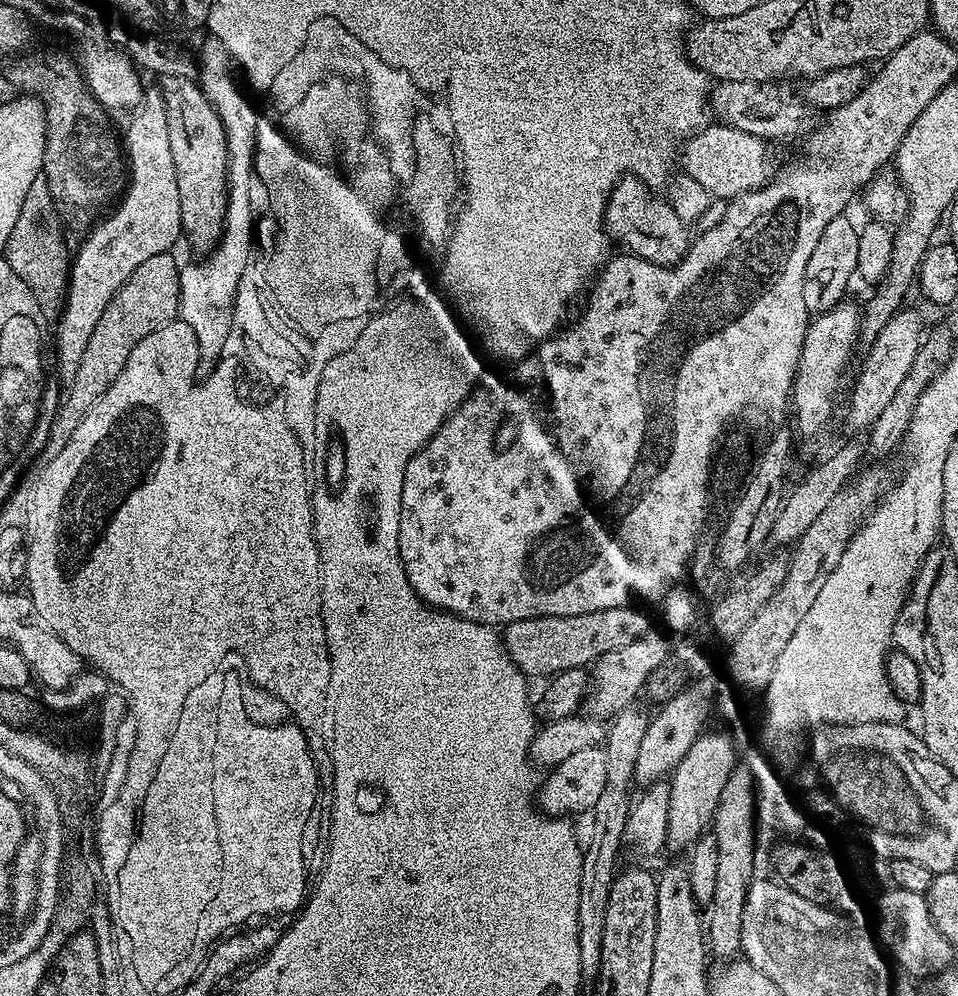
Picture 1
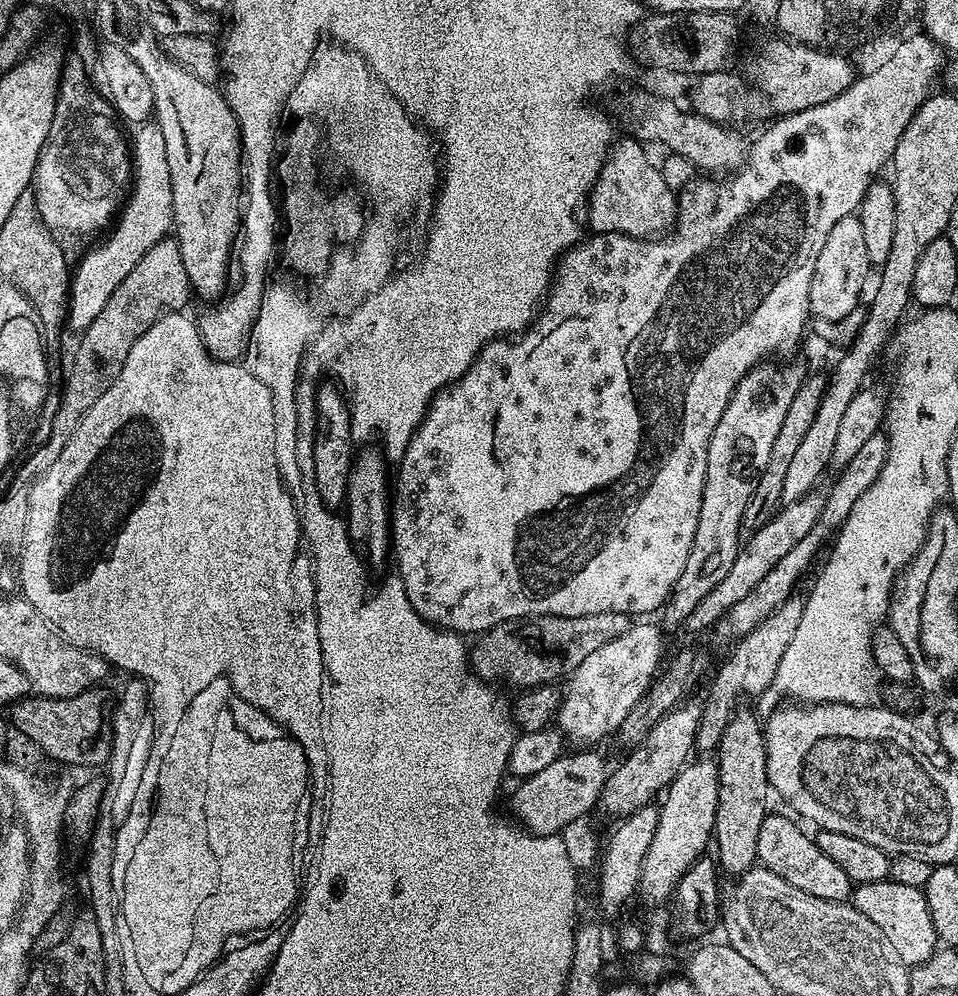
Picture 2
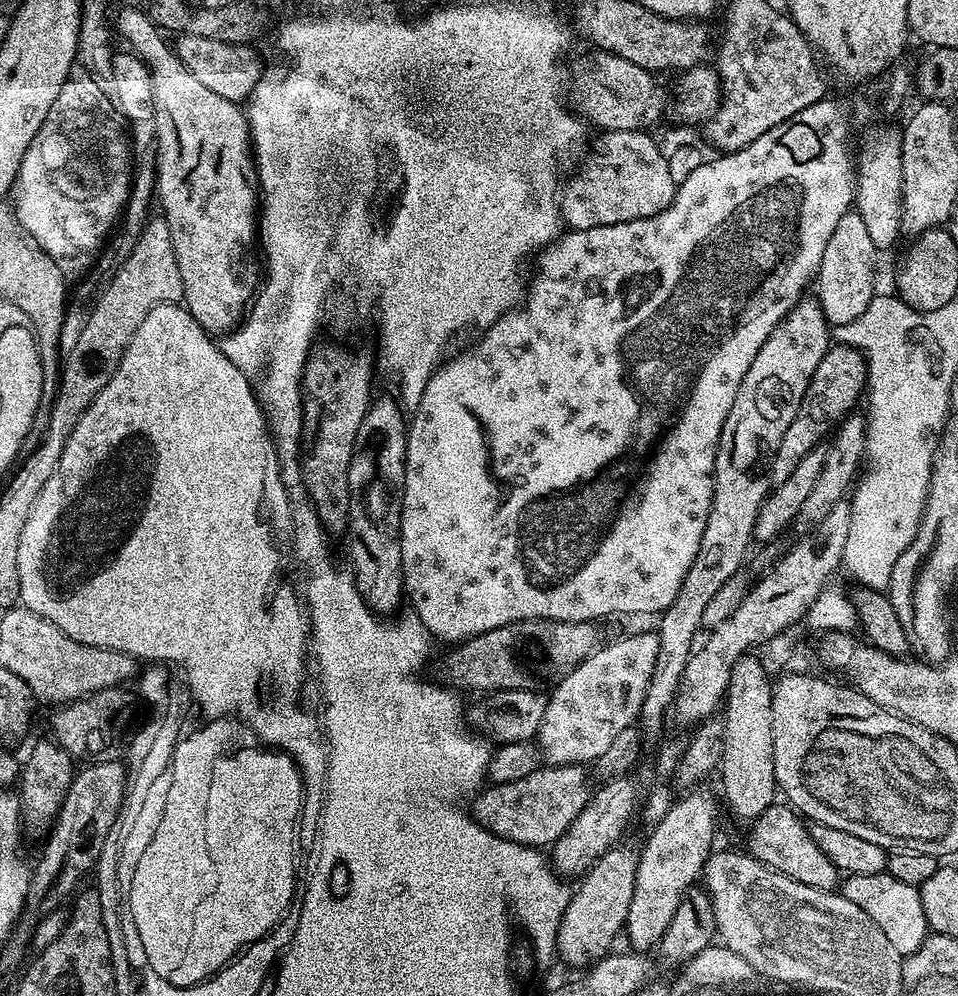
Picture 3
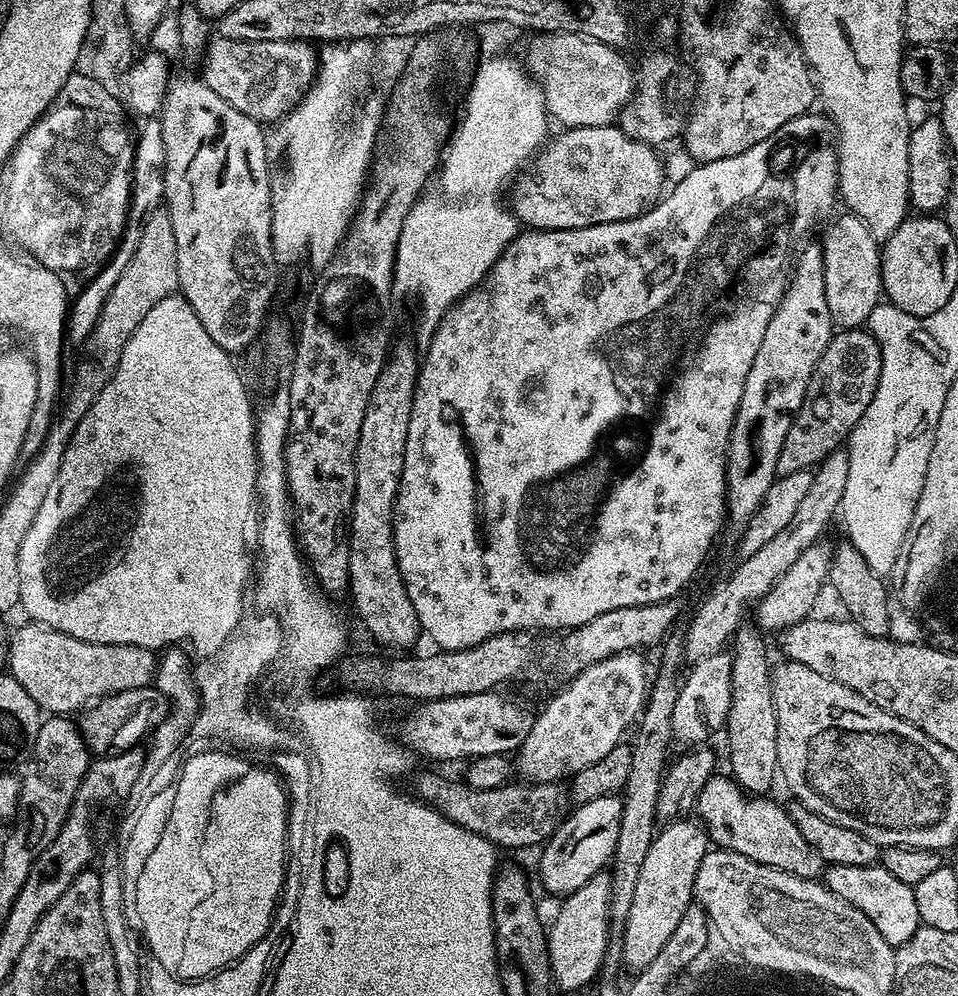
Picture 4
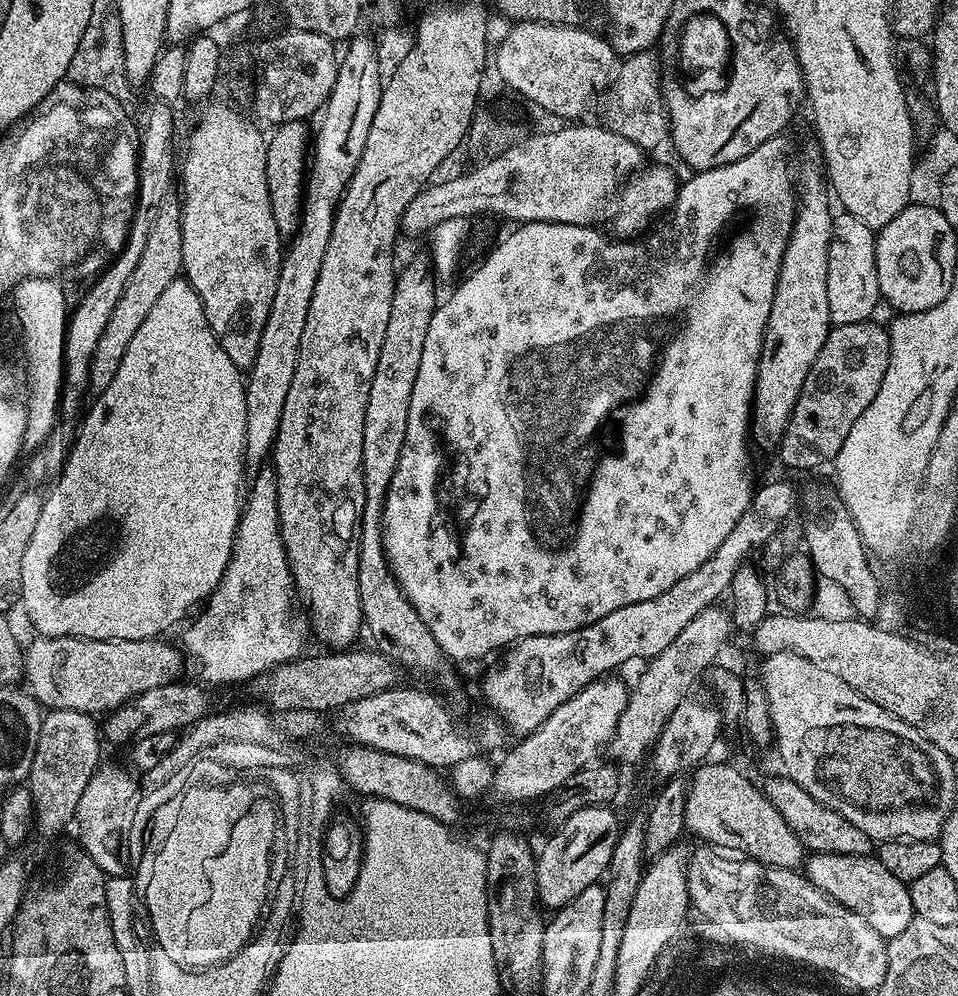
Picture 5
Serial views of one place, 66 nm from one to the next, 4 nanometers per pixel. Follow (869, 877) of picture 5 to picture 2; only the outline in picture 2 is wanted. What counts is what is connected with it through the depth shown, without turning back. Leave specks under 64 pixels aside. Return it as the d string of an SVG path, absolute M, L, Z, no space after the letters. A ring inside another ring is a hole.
M879 880L878 882L866 882L853 887L850 897L850 903L853 908L857 908L886 938L890 938L894 950L898 950L898 958L909 966L915 966L926 962L932 953L937 951L938 941L934 922L930 922L930 910L926 906L926 898L923 891L914 886L902 886L902 882L893 880Z

